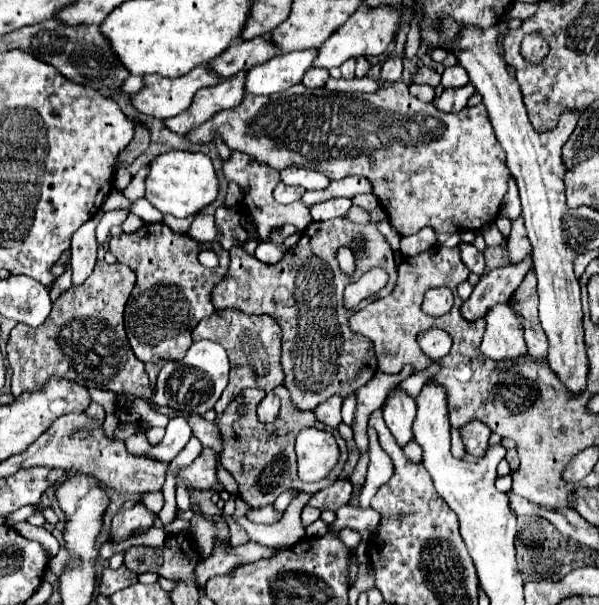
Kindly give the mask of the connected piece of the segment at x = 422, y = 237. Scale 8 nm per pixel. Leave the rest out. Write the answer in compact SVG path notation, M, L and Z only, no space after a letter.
M424 228L408 238L400 240L400 252L404 256L416 256L428 248L432 248L436 244L436 232L432 228Z

